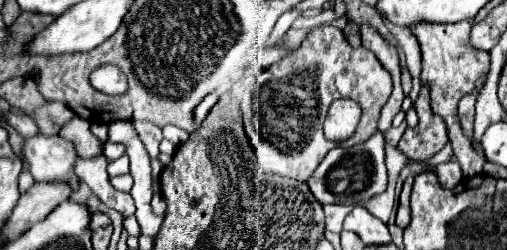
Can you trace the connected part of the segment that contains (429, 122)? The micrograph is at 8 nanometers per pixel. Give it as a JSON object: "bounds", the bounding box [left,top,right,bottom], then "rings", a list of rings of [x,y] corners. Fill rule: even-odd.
{"bounds":[398,85,448,161],"rings":[[[422,85],[418,99],[414,103],[414,109],[418,113],[418,125],[416,127],[406,127],[398,151],[402,151],[406,157],[414,161],[426,161],[434,153],[438,153],[444,143],[448,143],[448,131],[446,123],[442,117],[432,113],[430,107],[430,93],[428,85]]]}

